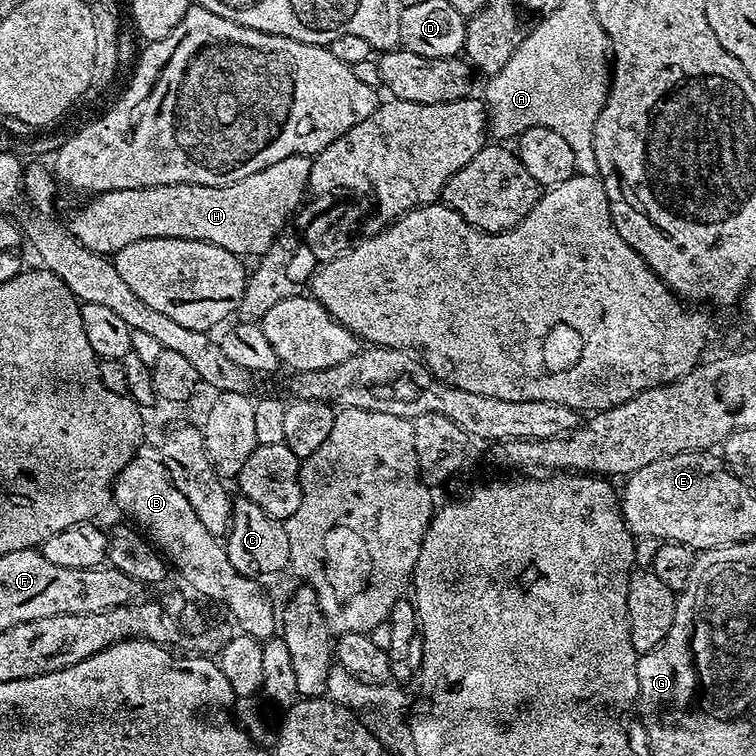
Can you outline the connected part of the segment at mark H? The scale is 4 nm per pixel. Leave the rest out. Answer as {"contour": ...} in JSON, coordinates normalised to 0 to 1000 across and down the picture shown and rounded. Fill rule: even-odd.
{"contour":[[[389,205],[304,246],[226,243],[135,254],[97,283],[93,306],[108,325],[140,340],[185,317],[241,315],[294,325],[294,331],[304,331],[319,341],[343,341],[377,306],[376,295],[405,259],[411,218],[409,208]]]}

